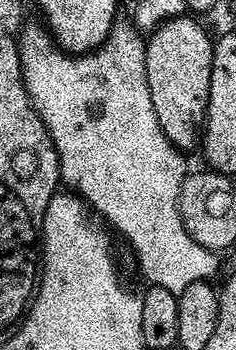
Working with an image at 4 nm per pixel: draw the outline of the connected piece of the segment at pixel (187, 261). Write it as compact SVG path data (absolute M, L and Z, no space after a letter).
M123 19L116 20L110 37L98 49L82 55L63 52L43 27L24 28L19 43L23 86L55 144L62 184L82 197L112 230L115 228L131 244L139 260L139 273L147 285L165 287L165 291L178 295L189 283L211 281L219 269L219 261L215 258L218 257L216 250L197 244L185 231L185 223L181 223L179 192L189 166L183 162L184 154L161 131L161 123L157 123L153 95L149 95L146 54L140 30L130 20Z

